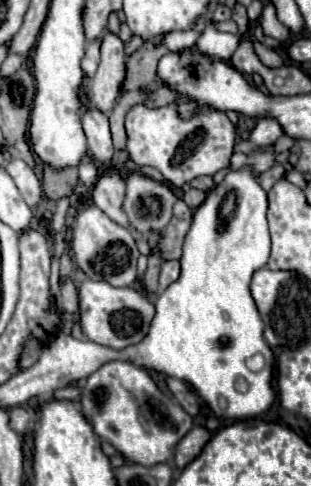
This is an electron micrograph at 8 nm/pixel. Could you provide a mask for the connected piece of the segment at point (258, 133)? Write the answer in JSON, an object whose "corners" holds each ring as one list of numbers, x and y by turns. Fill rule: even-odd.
{"corners":[[260,118,256,128,252,130,250,138,248,140,236,143,234,152,241,152,248,154,254,151,254,148,268,148,272,146,280,136,284,134,284,130,280,128,280,122,276,118]]}

